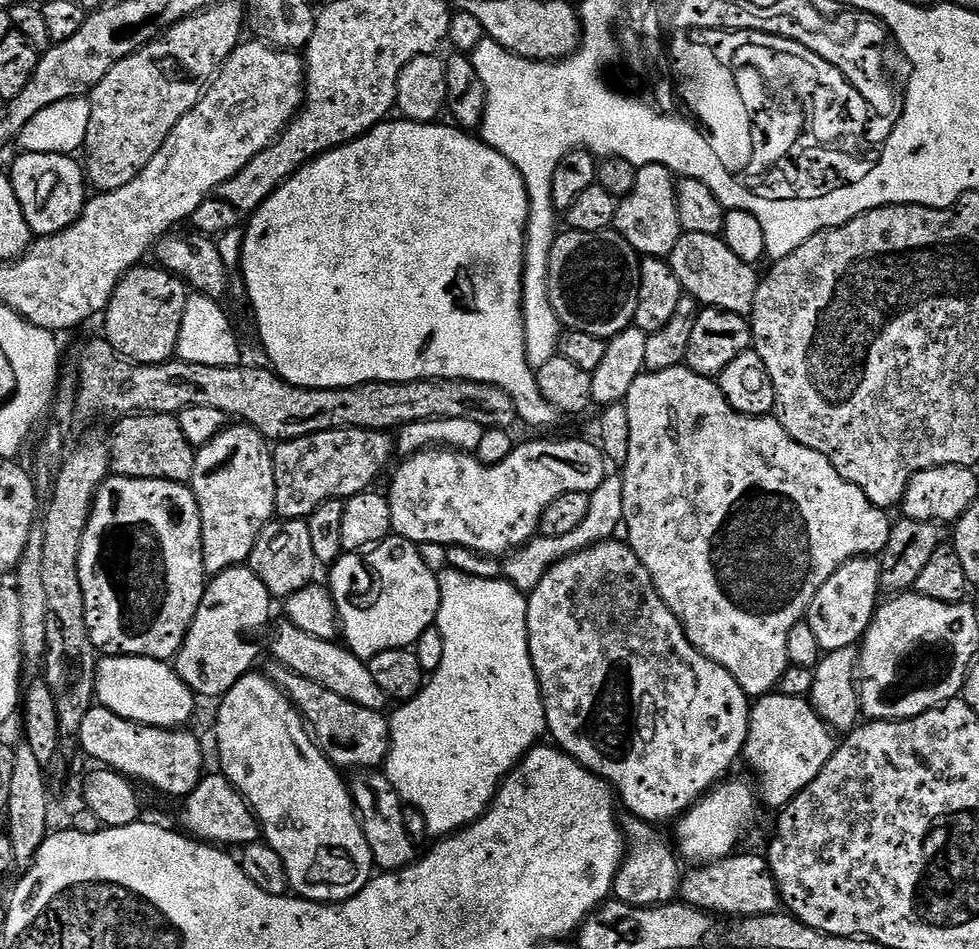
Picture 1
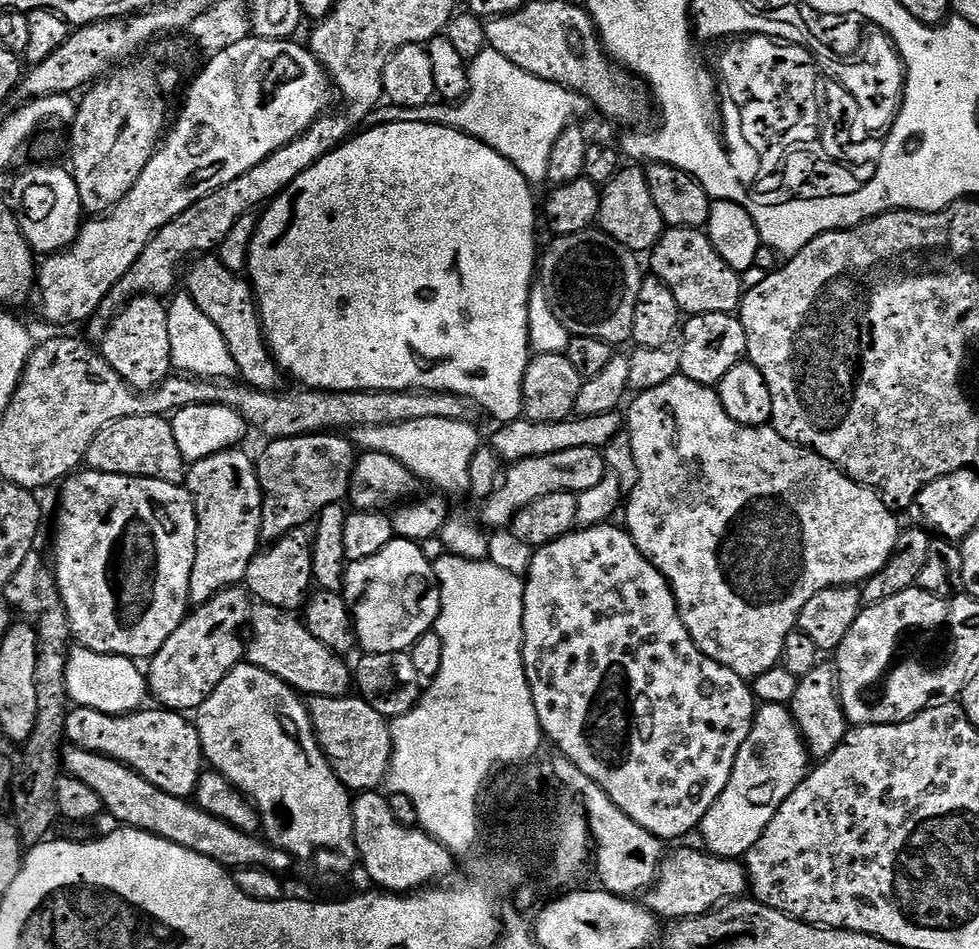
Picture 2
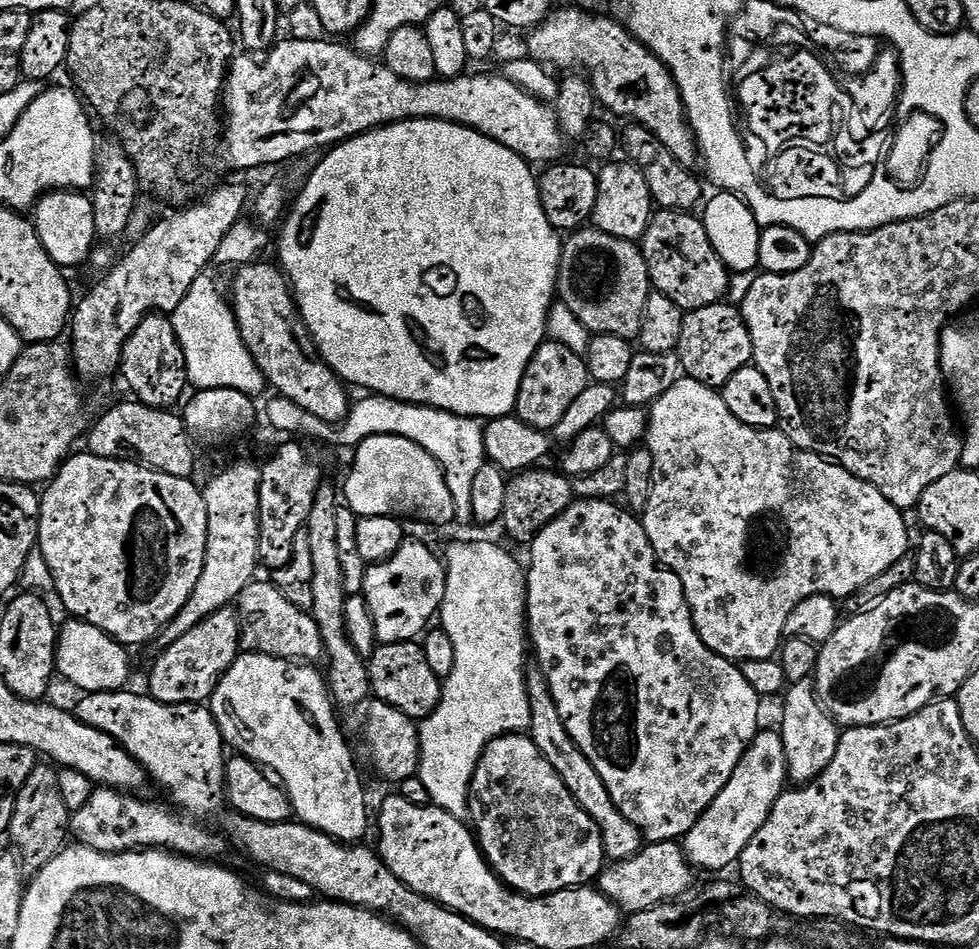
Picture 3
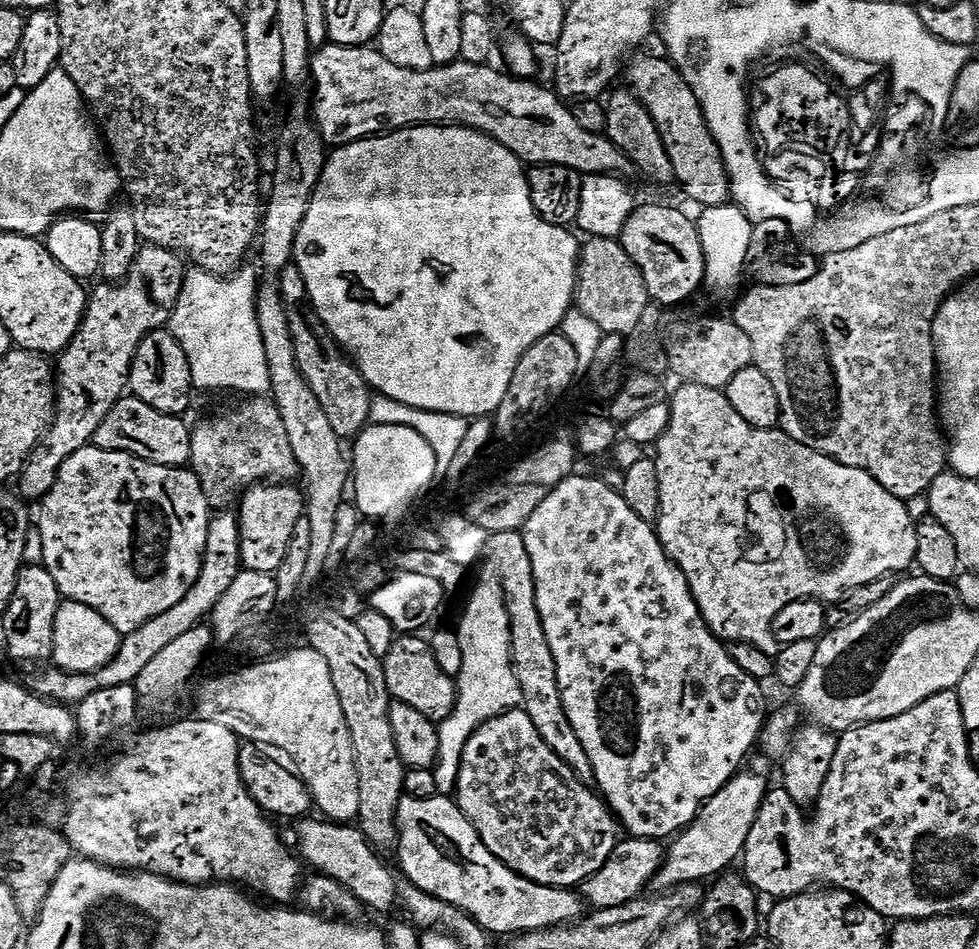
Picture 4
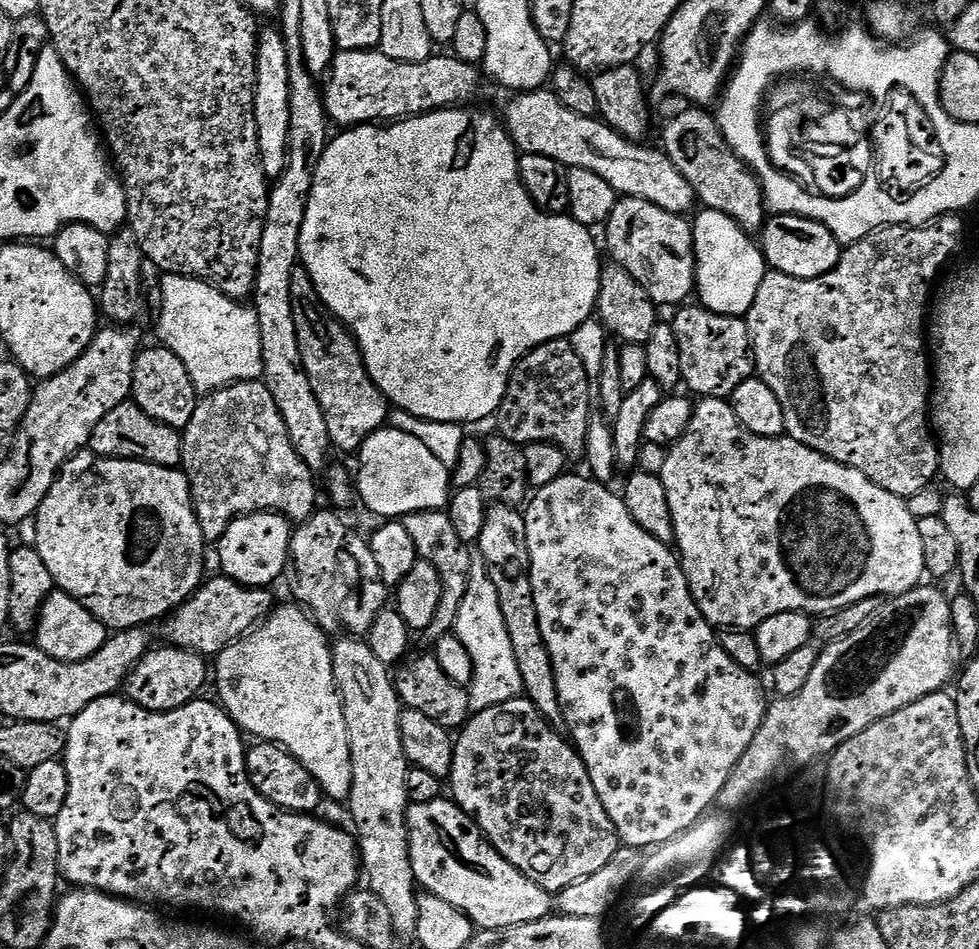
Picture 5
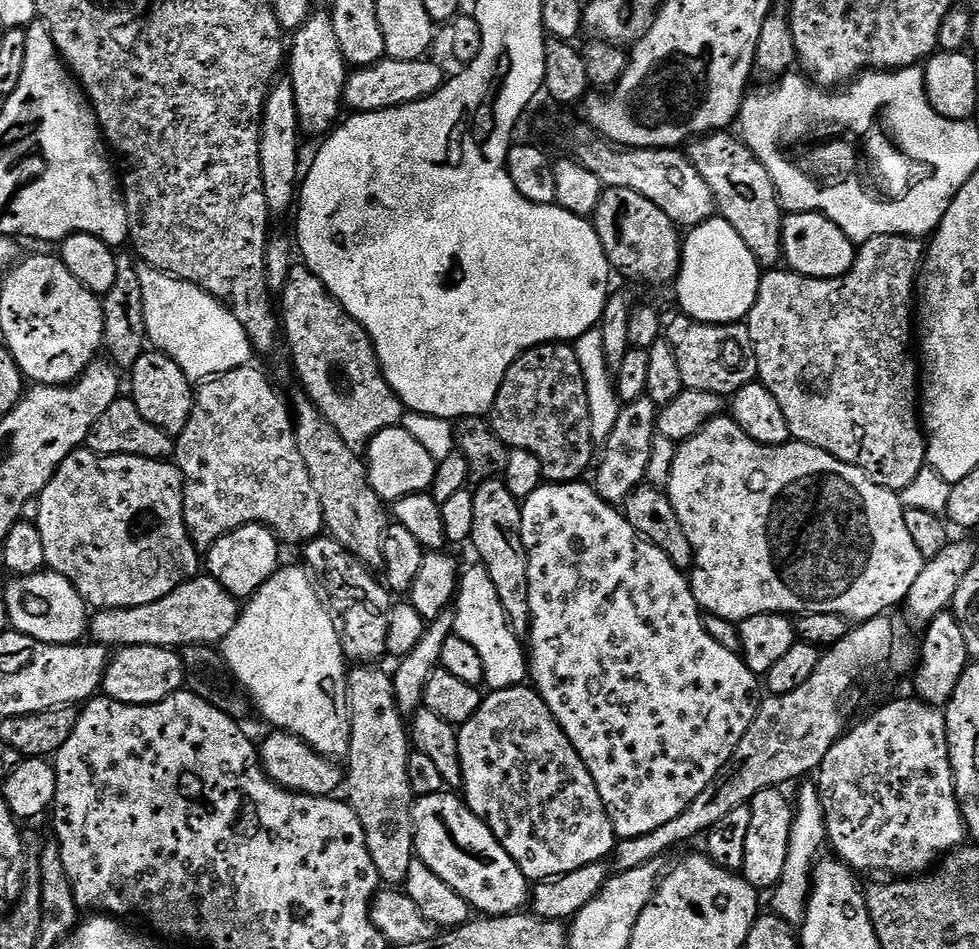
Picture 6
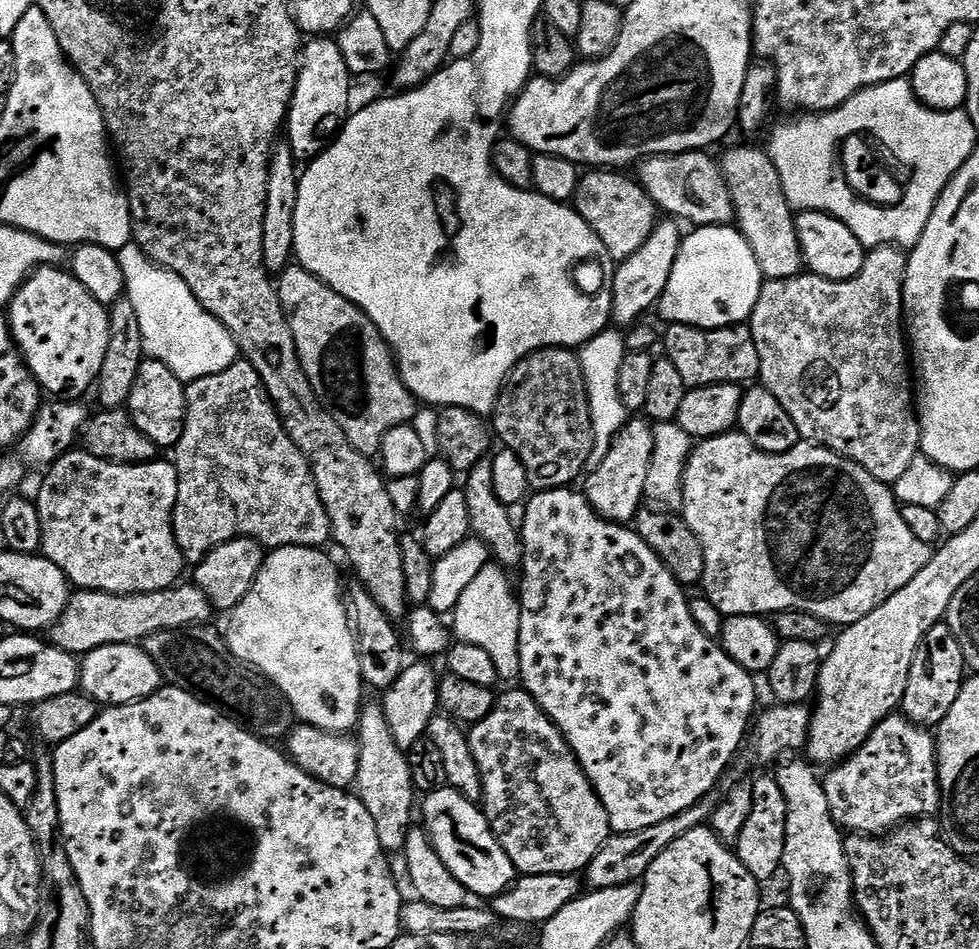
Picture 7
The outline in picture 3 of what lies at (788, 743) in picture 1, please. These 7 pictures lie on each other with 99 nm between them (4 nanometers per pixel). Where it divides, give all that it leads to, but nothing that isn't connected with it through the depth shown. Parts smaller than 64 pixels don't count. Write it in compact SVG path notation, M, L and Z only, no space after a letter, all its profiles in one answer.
M761 730L756 733L755 738L750 742L748 749L742 754L734 774L730 774L730 782L714 798L712 805L705 810L697 819L696 825L692 827L682 840L682 847L687 858L697 868L728 868L737 863L746 850L750 838L758 834L760 827L766 822L766 818L772 813L772 808L781 792L785 791L789 783L788 767L786 766L786 750L782 744L779 731Z

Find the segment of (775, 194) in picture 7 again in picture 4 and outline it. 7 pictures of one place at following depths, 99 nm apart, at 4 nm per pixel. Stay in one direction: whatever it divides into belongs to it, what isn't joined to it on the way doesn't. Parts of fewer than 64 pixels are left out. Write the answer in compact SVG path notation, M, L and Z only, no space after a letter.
M663 55L639 56L635 57L637 60L632 65L627 65L627 87L639 98L640 104L646 106L650 118L654 118L654 126L658 126L662 134L666 154L670 154L670 162L674 162L676 184L684 187L685 194L697 200L700 206L729 203L732 182L724 169L722 150L704 121L702 106L683 71Z

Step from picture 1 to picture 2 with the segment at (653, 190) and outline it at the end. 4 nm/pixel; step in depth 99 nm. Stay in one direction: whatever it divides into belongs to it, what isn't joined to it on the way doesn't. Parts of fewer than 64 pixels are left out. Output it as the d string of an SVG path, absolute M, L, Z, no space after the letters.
M621 167L616 177L603 185L600 193L600 219L599 227L612 236L622 246L626 246L634 253L651 253L652 247L660 241L660 235L666 231L666 225L658 206L654 202L654 194L648 185L648 173L643 167Z

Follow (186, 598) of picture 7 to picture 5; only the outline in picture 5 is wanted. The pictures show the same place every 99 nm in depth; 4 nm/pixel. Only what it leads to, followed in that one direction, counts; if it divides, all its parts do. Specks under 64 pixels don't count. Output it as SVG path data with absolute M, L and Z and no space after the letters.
M216 574L216 577L205 579L200 587L163 621L164 636L173 648L185 648L191 652L199 652L205 658L215 657L224 648L236 643L242 636L247 636L253 628L263 621L264 617L272 611L271 591L268 588L248 588L245 584L234 582L228 576Z

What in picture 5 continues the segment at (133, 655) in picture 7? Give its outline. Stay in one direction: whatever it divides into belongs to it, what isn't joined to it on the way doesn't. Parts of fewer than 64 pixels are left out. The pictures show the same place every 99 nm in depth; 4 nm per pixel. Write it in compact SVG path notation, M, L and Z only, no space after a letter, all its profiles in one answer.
M171 646L153 647L142 659L133 666L126 681L126 695L138 706L151 712L169 712L181 708L191 700L197 699L204 688L204 683L209 683L210 668L206 665L205 657L199 652L191 652L185 648Z

